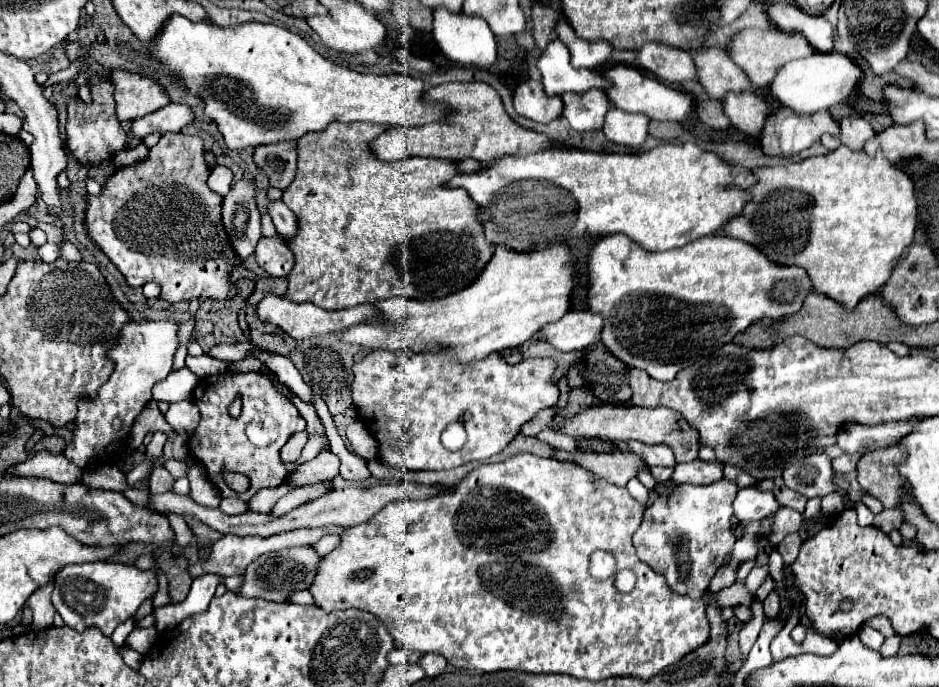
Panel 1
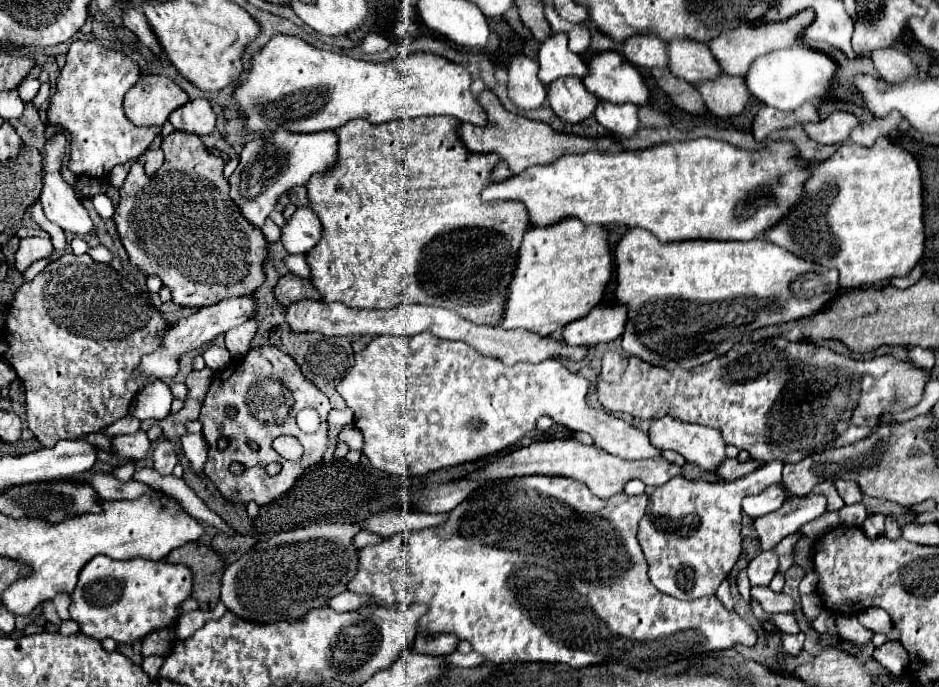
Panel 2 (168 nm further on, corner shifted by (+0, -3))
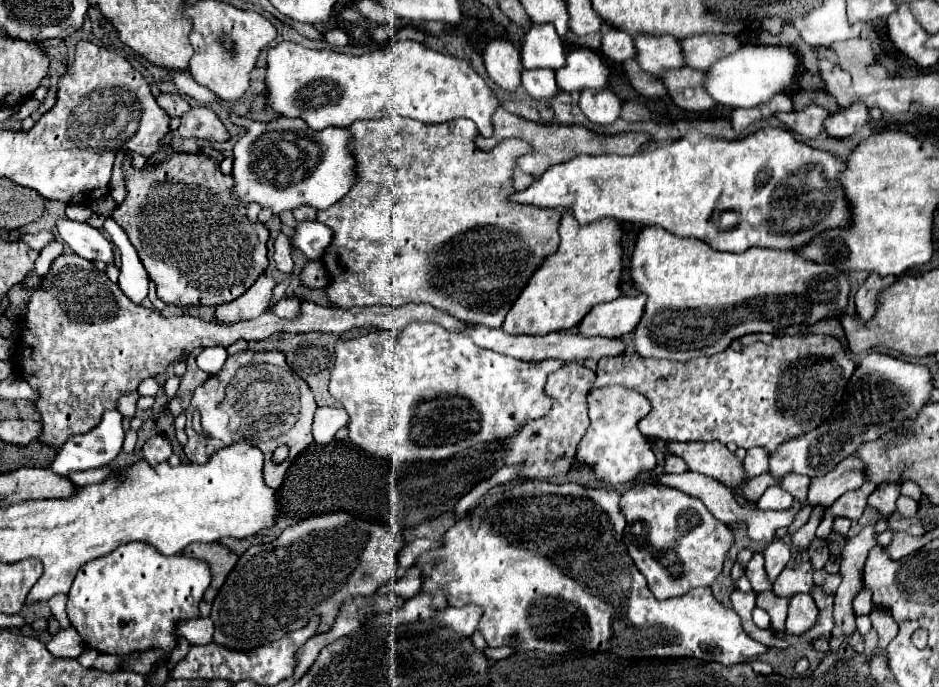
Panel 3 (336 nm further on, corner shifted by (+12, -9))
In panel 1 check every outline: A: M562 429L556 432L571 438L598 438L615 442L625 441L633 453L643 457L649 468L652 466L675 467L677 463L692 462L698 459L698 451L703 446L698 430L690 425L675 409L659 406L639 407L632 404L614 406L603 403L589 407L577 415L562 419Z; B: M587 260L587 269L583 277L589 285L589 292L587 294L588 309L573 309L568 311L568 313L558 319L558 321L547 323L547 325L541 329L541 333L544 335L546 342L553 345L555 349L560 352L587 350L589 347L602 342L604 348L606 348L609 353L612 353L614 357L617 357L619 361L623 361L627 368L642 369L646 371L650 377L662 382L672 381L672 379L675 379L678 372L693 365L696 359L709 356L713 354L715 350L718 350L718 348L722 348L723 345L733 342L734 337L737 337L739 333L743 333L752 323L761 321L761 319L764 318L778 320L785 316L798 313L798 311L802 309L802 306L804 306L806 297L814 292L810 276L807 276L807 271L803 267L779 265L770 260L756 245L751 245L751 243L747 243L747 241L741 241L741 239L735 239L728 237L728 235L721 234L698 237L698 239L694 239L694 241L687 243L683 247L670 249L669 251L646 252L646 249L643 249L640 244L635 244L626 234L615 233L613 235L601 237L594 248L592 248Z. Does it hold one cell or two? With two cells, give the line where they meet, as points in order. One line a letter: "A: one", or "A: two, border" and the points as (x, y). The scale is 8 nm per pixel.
A: two, border (627, 442), (632, 439), (647, 443), (663, 443), (673, 453), (676, 463)
B: two, border (587, 309), (602, 315), (601, 341)

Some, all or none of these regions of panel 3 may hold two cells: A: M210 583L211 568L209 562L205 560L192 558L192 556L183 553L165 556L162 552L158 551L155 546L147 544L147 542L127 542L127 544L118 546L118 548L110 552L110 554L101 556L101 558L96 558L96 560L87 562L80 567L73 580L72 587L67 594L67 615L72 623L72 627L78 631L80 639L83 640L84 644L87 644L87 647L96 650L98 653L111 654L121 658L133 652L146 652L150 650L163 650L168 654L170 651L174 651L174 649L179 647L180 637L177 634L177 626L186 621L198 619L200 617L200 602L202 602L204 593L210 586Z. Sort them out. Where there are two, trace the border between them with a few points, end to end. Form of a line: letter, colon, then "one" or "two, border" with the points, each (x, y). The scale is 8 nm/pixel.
A: one

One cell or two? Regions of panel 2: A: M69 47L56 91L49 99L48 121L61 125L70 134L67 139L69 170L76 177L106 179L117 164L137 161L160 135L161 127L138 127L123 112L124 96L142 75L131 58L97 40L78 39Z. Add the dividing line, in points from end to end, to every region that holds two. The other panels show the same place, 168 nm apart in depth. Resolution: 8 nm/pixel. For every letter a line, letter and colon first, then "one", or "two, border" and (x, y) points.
A: one

